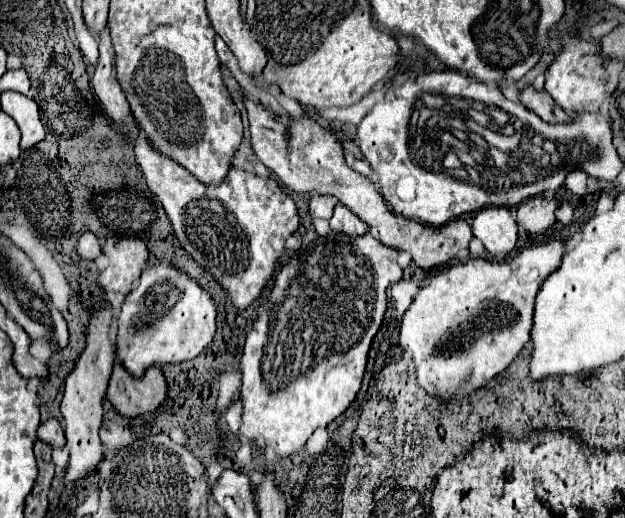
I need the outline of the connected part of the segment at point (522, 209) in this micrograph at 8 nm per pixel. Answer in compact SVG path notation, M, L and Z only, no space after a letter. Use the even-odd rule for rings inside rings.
M530 198L530 200L526 200L518 206L516 220L526 232L542 234L556 224L556 214L554 212L556 212L558 204L560 204L558 200L546 202L546 200Z

